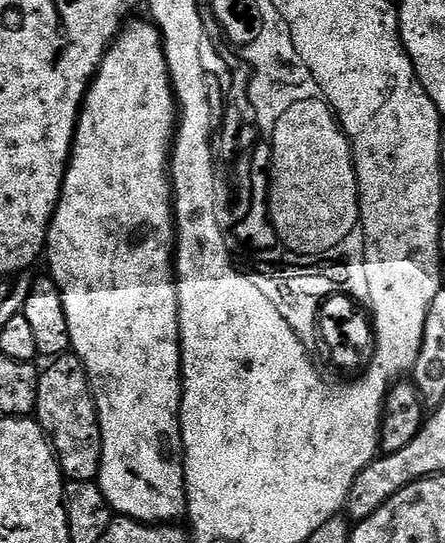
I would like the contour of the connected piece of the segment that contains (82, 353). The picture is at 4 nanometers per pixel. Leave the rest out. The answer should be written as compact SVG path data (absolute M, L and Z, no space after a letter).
M154 22L147 23L131 23L120 30L116 35L114 43L108 46L106 53L95 77L91 81L90 87L87 89L87 95L83 98L83 108L79 110L79 124L75 126L75 141L71 144L71 162L67 164L67 172L63 178L63 188L59 194L59 203L55 207L55 216L51 219L51 224L47 230L47 241L45 244L45 260L47 259L47 267L50 278L54 279L59 287L59 292L63 298L65 305L65 317L69 321L69 337L71 338L71 351L85 365L87 370L87 378L91 380L91 390L95 392L95 408L99 414L99 428L101 429L101 441L103 442L103 456L99 462L98 485L105 493L107 503L110 505L112 512L118 513L120 516L128 519L135 519L139 523L148 525L171 525L174 519L183 519L187 513L187 482L185 481L185 473L183 472L183 438L181 437L181 429L179 428L179 406L183 400L183 366L181 365L181 345L179 344L179 298L177 297L177 289L175 288L175 268L173 266L173 244L175 242L175 228L173 226L173 184L169 178L169 156L173 150L173 136L177 131L177 100L174 91L171 89L171 78L167 69L167 62L163 53L163 39L159 36L159 29Z

